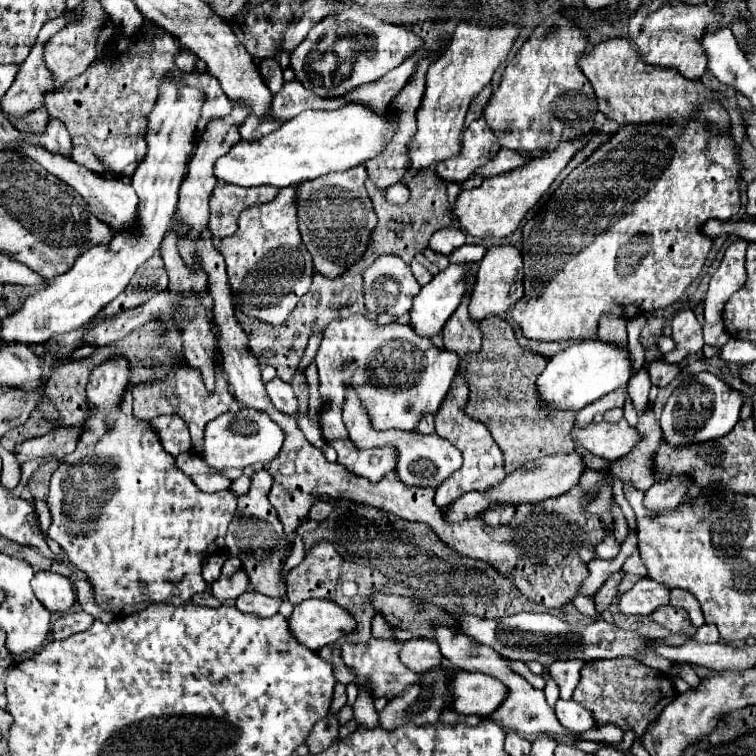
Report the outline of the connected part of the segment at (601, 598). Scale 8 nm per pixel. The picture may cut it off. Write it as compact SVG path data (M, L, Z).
M617 572L617 574L613 574L603 586L601 586L601 590L593 596L593 602L595 602L595 612L597 612L597 616L595 618L591 618L593 622L595 620L601 620L601 614L611 606L611 602L617 598L617 586L619 586L619 580L623 578L623 574L621 572Z

